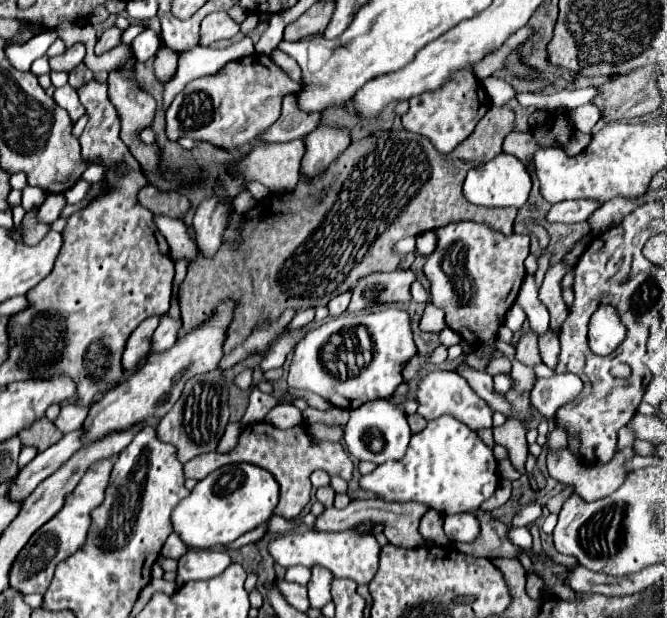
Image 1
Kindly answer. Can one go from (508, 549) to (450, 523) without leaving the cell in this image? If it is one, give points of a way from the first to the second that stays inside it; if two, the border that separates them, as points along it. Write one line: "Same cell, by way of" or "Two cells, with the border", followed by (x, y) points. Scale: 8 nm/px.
Two cells, with the border (453, 544), (474, 542), (479, 537), (479, 519), (473, 513)

